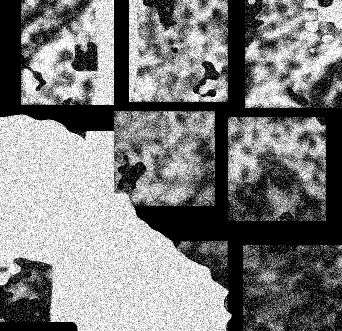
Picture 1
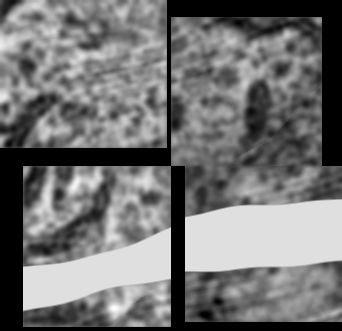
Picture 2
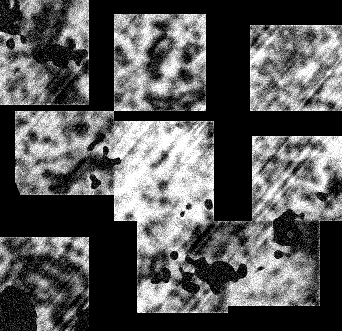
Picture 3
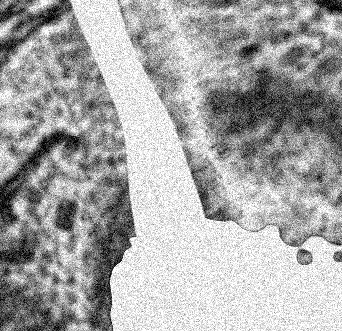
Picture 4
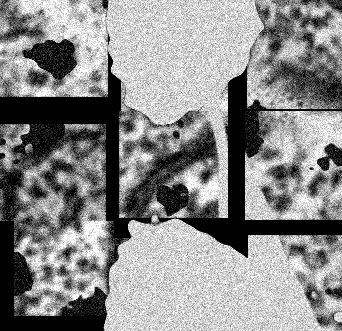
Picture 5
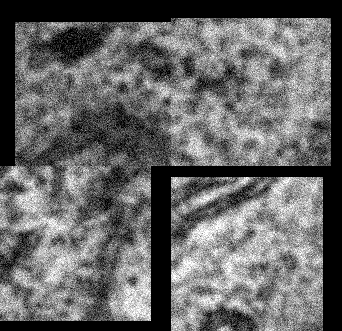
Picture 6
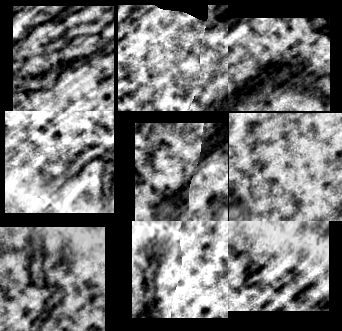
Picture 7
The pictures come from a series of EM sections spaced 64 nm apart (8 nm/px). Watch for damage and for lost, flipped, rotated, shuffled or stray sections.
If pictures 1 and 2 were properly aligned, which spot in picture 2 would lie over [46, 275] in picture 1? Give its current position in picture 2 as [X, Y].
[102, 302]

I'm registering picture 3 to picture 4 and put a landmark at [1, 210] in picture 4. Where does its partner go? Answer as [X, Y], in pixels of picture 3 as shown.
[149, 68]

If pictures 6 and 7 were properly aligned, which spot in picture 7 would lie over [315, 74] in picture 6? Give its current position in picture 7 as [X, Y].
[325, 197]

